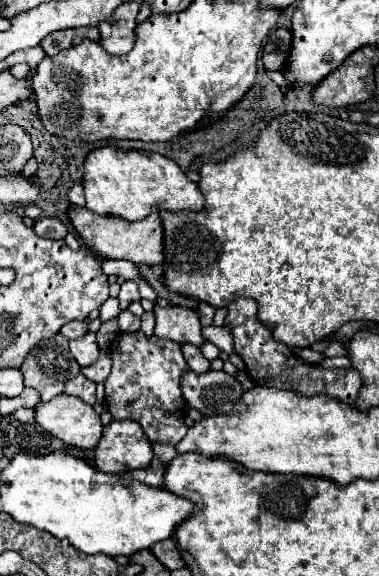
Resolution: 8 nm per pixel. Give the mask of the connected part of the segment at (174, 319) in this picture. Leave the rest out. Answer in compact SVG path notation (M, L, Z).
M157 307L155 313L155 335L161 339L171 339L179 345L191 343L201 347L205 337L201 333L199 315L187 307Z

